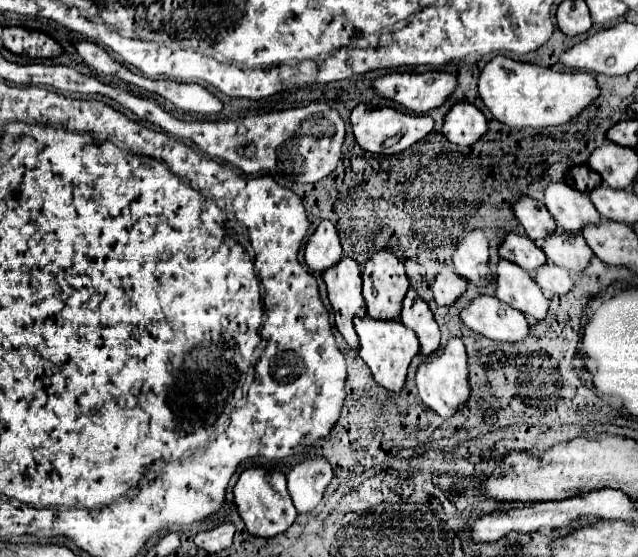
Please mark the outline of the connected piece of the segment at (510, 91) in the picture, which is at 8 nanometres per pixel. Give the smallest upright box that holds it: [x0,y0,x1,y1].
[479,56,599,128]

